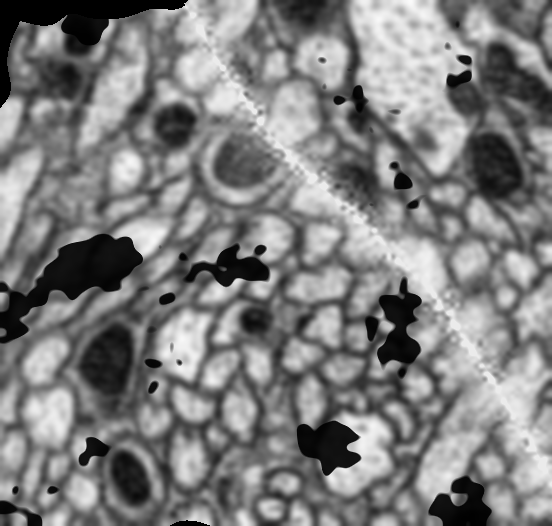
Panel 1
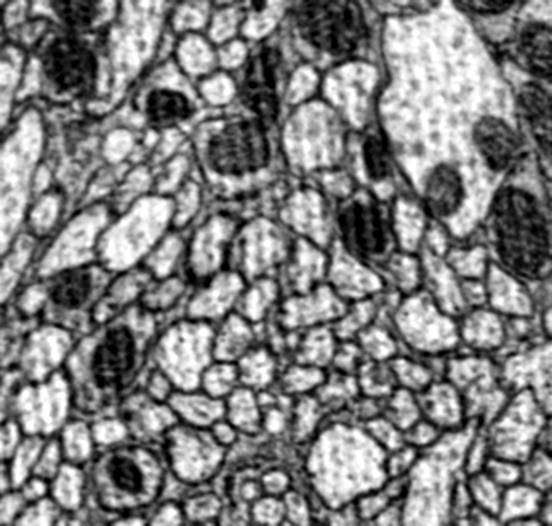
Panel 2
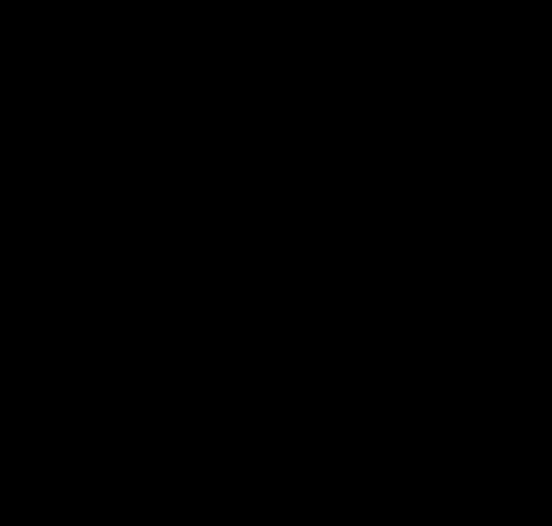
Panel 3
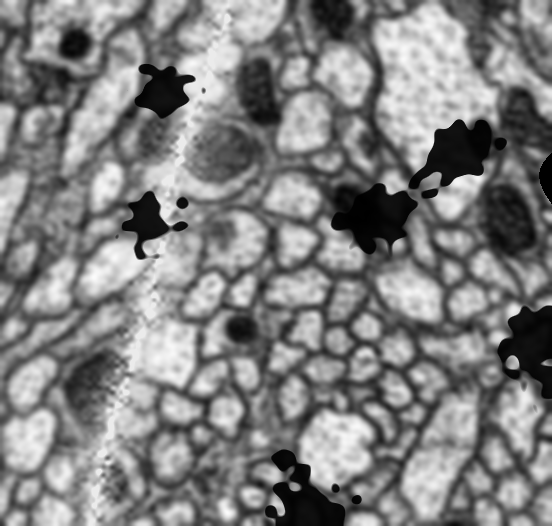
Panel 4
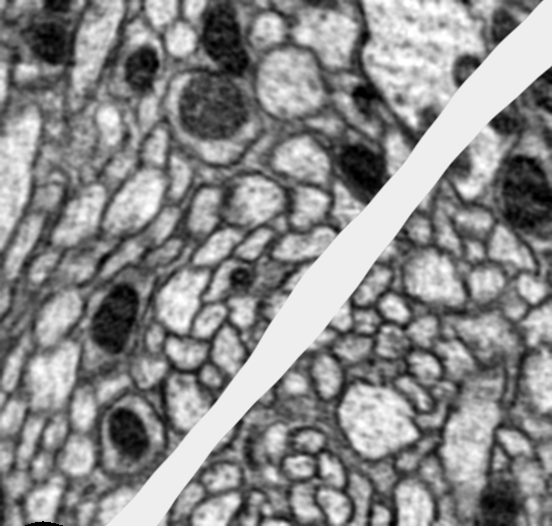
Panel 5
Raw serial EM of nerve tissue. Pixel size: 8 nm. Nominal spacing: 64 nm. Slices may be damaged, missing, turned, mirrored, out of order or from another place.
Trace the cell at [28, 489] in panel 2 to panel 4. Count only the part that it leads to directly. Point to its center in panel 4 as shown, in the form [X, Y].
[16, 522]

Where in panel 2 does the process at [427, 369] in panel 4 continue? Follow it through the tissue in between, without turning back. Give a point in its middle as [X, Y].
[440, 403]

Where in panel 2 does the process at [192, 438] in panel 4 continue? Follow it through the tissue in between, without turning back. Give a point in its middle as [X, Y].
[226, 434]

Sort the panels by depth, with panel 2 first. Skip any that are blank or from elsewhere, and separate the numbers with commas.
2, 5, 1, 4

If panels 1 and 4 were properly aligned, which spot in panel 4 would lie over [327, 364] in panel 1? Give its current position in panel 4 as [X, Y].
[310, 367]

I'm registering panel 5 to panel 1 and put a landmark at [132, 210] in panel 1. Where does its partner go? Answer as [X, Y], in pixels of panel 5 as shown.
[125, 176]

